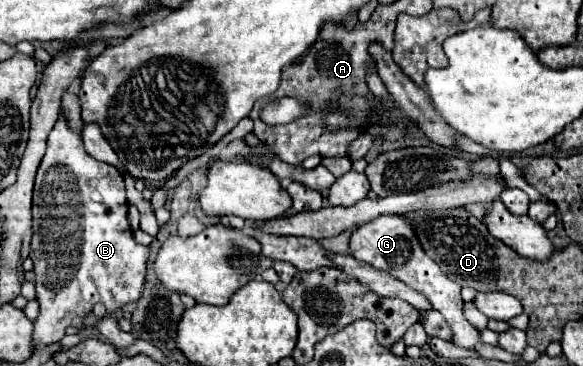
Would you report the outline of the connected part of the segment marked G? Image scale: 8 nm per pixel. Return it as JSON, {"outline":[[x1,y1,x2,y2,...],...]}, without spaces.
{"outline":[[381,215,379,219,373,219,371,223,365,223,363,227,357,227,351,235,349,247,353,251,353,257,357,261,365,261,381,271,391,273,393,277,397,277,399,281,407,283,409,287,421,291,433,305,433,309,441,311,441,315,445,317,445,321,449,323,449,327,453,329,455,337,451,339,453,345,457,347,465,347,465,349,475,349,477,343,481,343,479,339,479,331,463,317,463,299,461,299,461,287,451,281,437,263,433,263,431,259,427,259,425,251,421,249,411,225,407,219,399,217,399,215]]}

